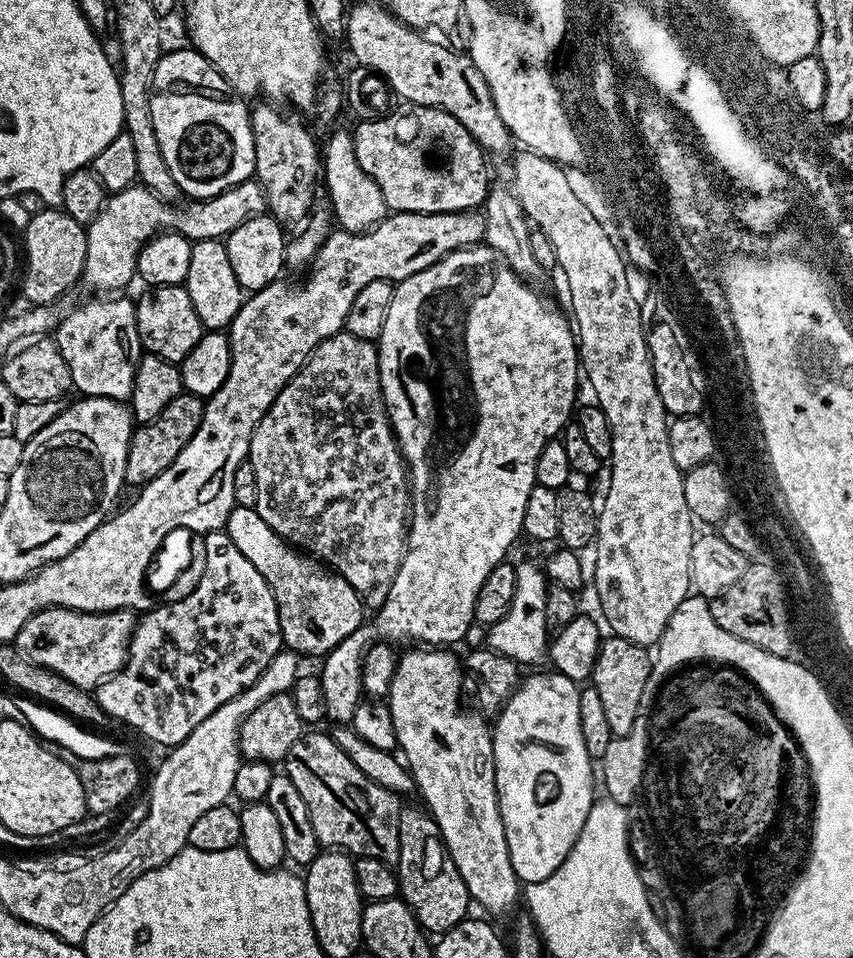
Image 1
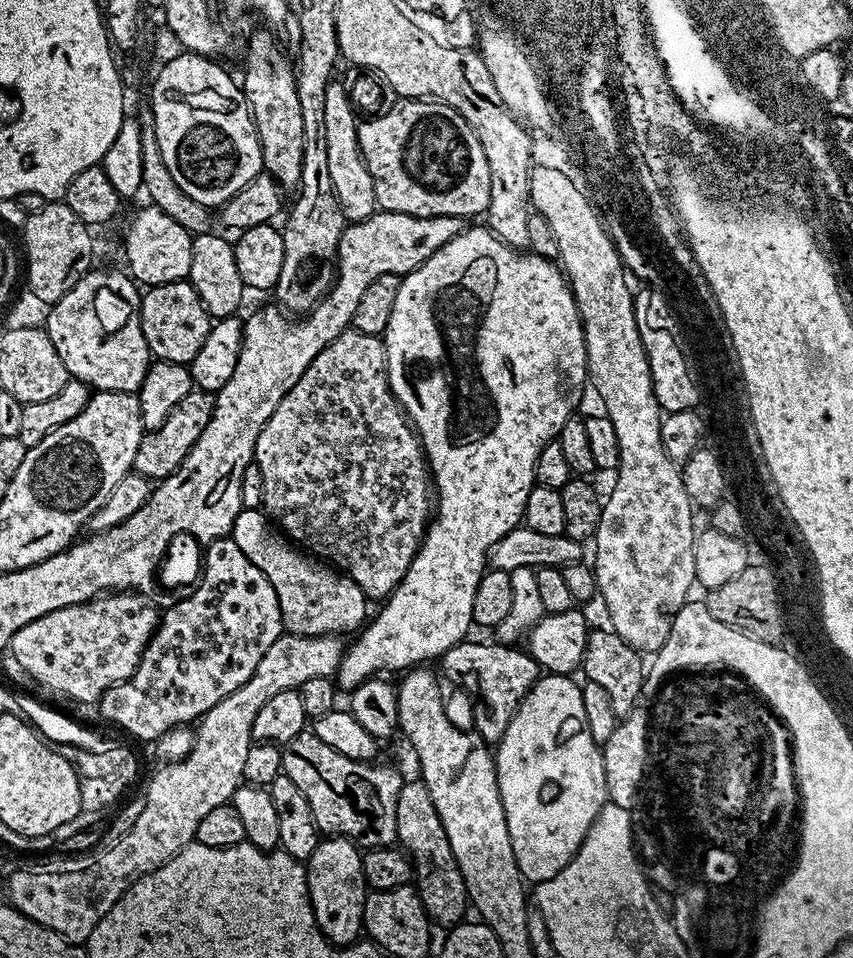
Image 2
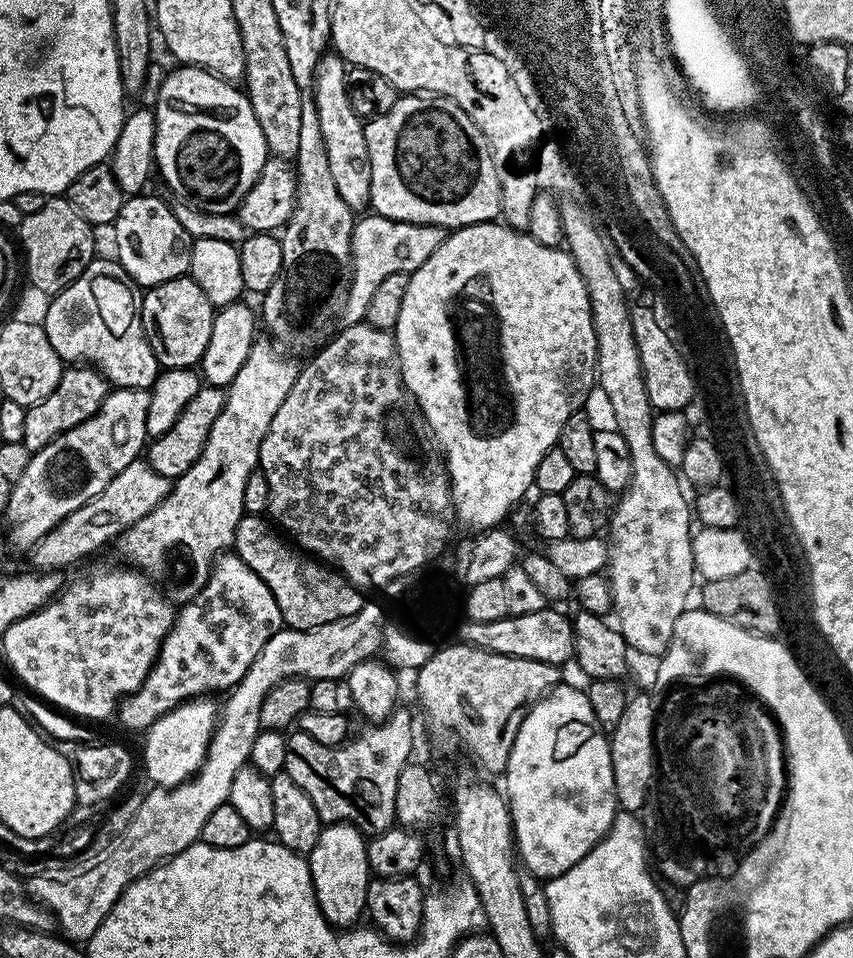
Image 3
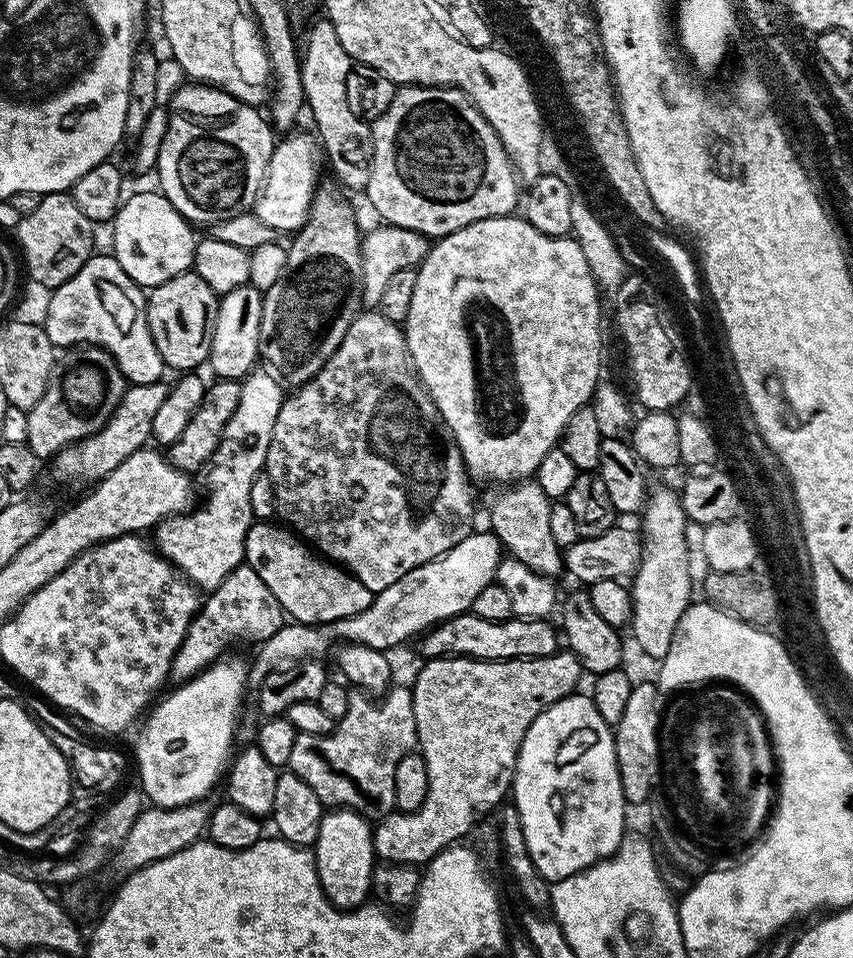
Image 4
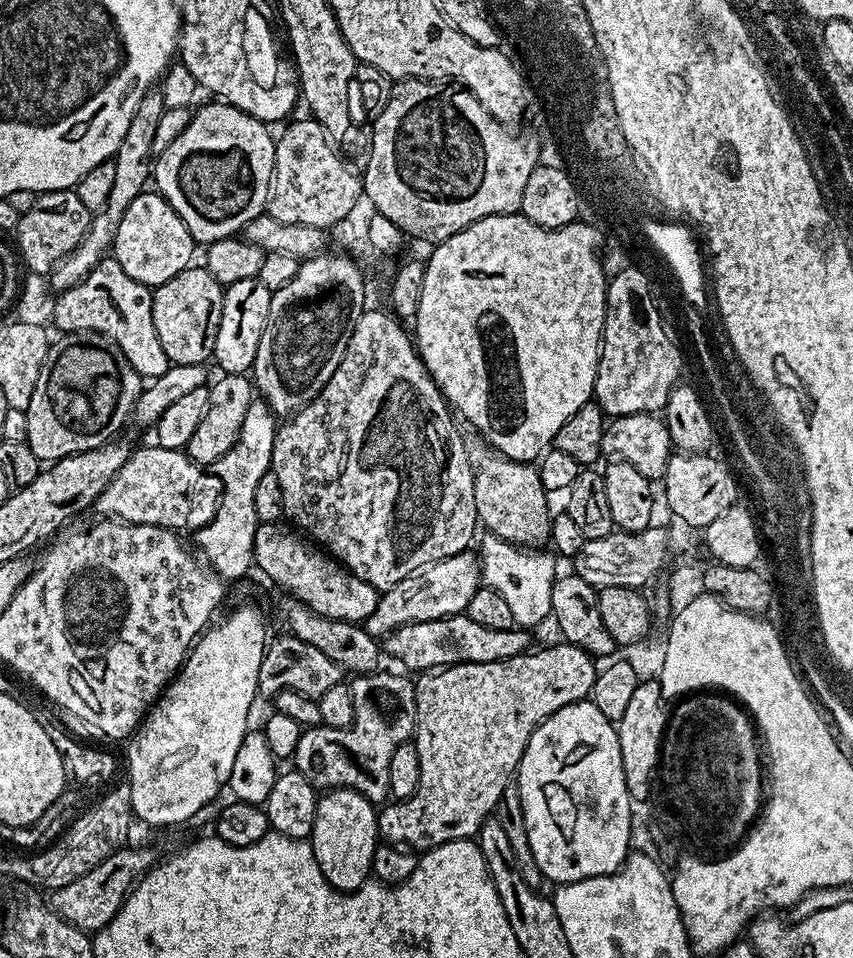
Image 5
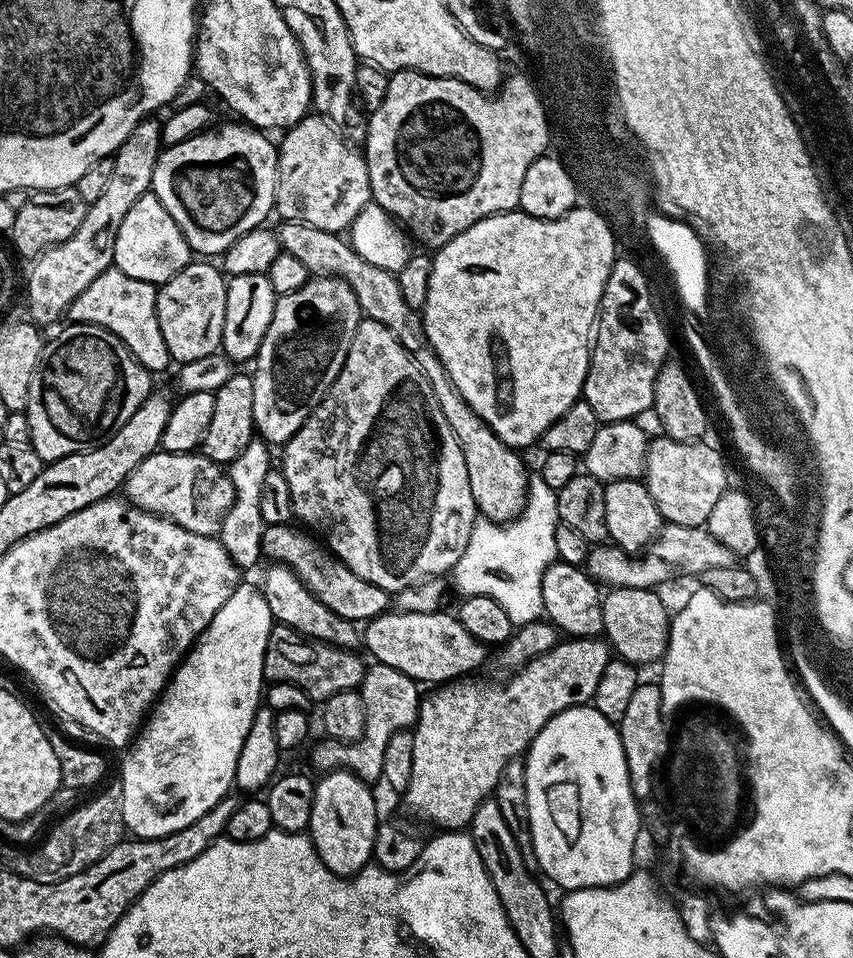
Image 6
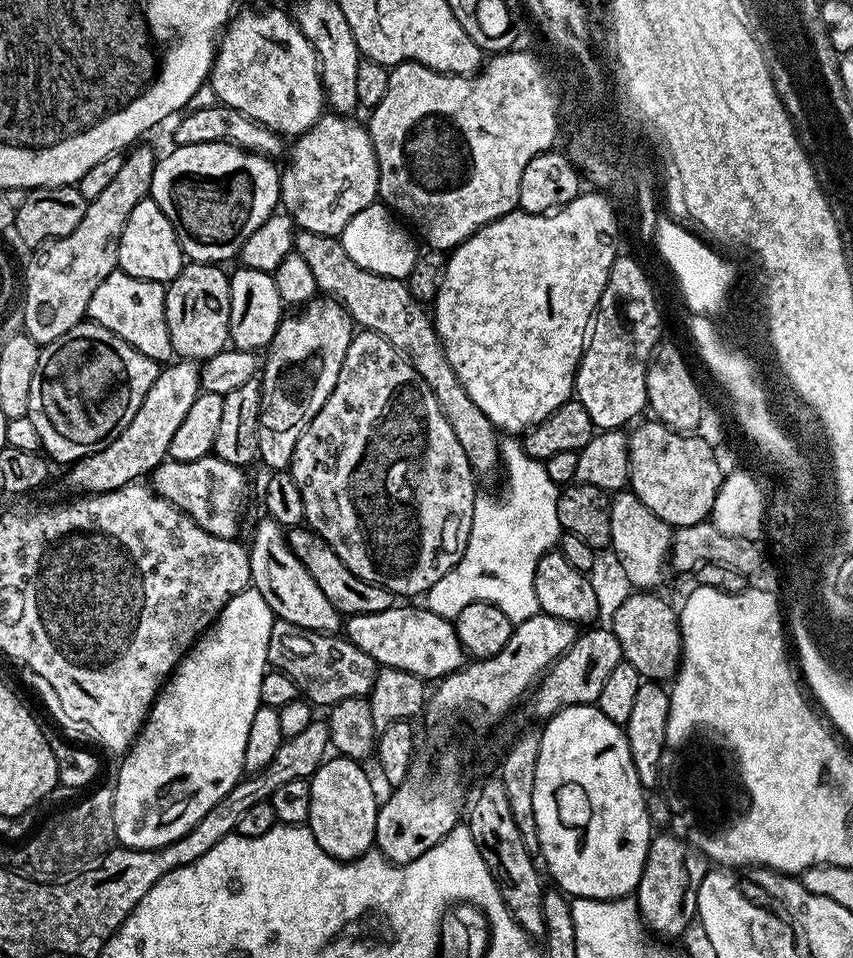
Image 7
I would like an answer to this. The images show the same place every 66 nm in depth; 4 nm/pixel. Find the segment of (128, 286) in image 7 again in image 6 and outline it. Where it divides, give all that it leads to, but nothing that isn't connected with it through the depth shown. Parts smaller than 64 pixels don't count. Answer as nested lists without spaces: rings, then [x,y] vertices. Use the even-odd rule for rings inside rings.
[[[110,267],[68,307],[66,316],[77,324],[97,324],[113,332],[132,352],[142,367],[153,374],[164,372],[168,364],[173,363],[172,355],[166,350],[166,341],[162,338],[162,330],[158,326],[156,313],[157,285],[147,284],[138,278],[130,278],[130,274],[122,274],[122,270]]]

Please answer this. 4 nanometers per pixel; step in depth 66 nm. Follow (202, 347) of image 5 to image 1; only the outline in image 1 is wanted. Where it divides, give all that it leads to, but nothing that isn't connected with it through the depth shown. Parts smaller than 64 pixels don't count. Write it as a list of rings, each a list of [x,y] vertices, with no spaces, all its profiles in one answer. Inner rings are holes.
[[[183,284],[152,286],[144,291],[148,292],[135,301],[141,349],[158,358],[166,358],[171,364],[179,364],[194,346],[198,346],[206,331],[198,318],[198,310],[194,310],[194,302],[190,302],[190,294]]]

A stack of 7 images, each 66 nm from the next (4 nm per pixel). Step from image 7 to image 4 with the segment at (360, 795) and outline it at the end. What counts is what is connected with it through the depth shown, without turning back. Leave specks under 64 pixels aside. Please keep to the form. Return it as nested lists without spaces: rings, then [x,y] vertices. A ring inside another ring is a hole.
[[[350,808],[325,811],[314,845],[316,873],[330,903],[341,910],[355,910],[369,899],[372,869],[377,863],[372,853],[373,825]]]

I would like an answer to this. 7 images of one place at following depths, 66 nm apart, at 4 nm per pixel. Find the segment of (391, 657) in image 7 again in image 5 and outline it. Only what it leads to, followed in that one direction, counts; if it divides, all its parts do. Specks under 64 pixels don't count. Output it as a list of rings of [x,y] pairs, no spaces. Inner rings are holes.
[[[467,614],[447,616],[434,622],[414,622],[388,633],[382,648],[400,664],[416,668],[417,673],[434,668],[445,668],[451,664],[473,664],[474,662],[498,662],[506,658],[521,656],[529,651],[529,633],[519,627],[510,630],[489,630],[474,622]]]

